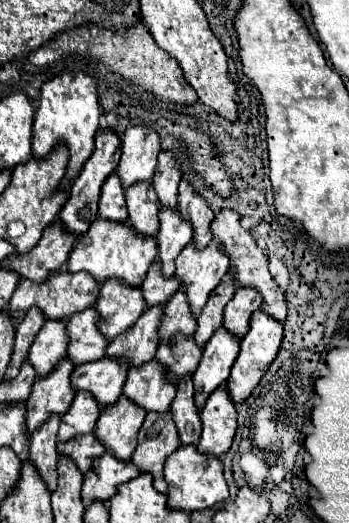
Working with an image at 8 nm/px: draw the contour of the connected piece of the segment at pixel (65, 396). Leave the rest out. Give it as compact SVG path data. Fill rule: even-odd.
M64 357L52 369L52 373L48 373L46 377L38 377L34 381L32 393L26 401L26 407L28 407L26 425L30 433L38 429L50 415L64 415L64 411L68 411L76 395L76 391L70 385L72 369L74 369L72 361Z

